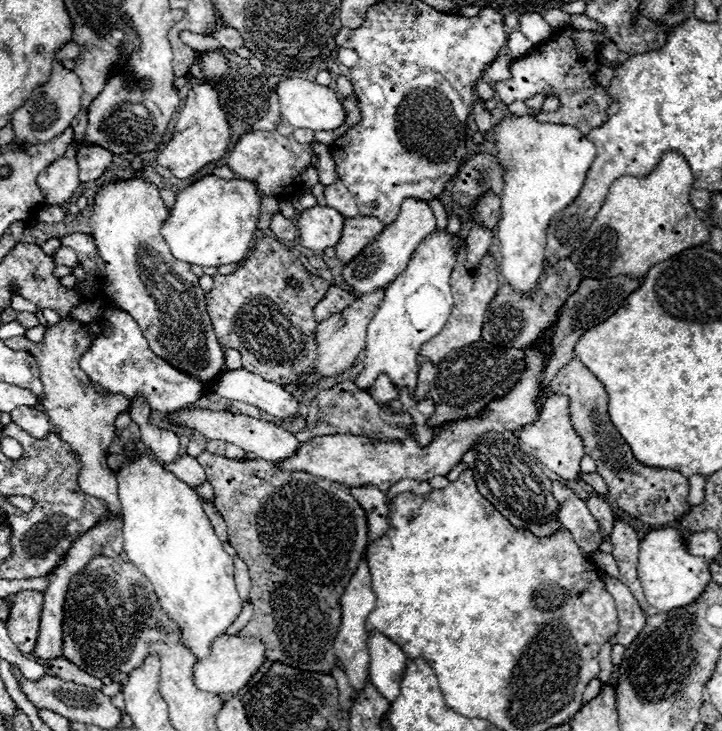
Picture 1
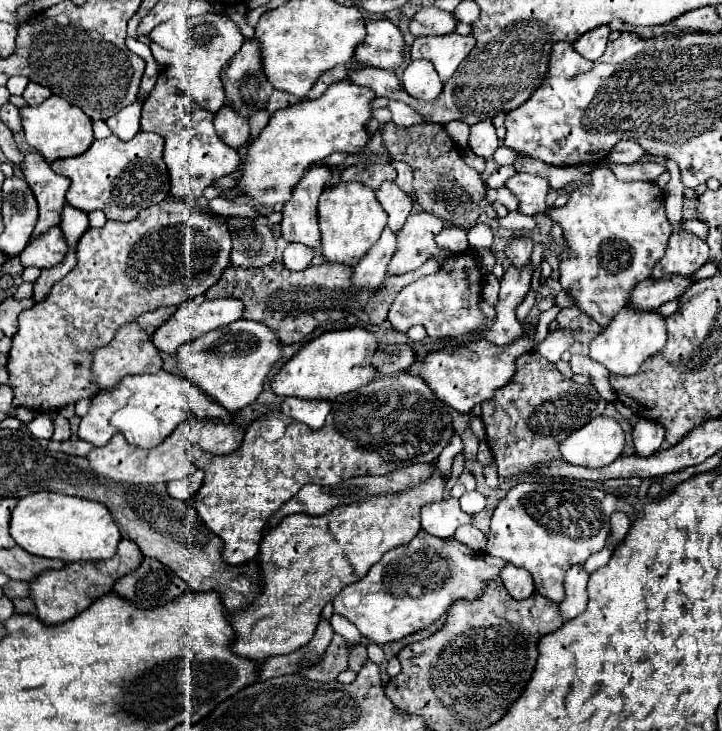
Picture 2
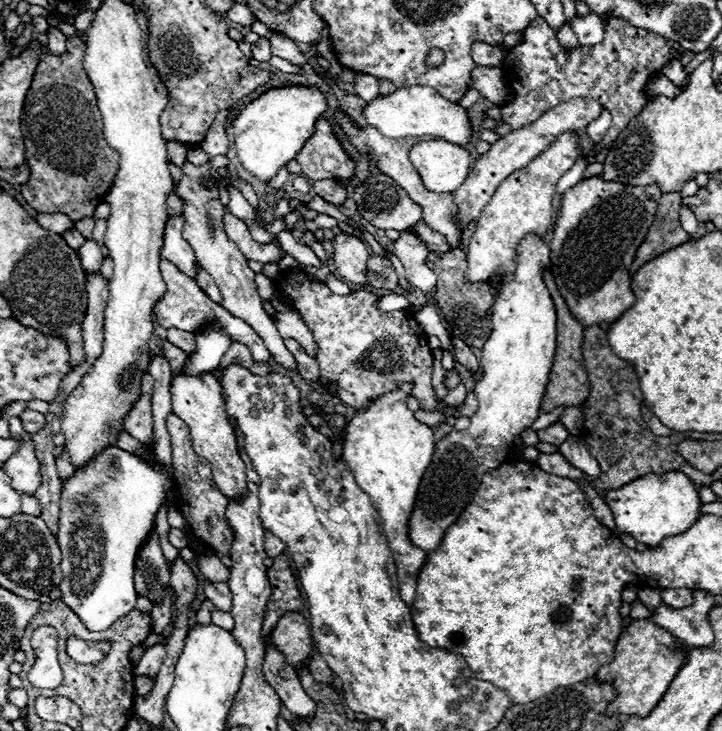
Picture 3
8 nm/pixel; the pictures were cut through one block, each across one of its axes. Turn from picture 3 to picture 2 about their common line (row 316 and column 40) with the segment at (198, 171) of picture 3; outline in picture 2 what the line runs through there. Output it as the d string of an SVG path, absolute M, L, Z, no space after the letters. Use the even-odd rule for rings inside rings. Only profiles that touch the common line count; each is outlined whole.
M56 226L48 232L48 236L40 236L36 240L32 240L22 250L20 262L24 268L36 266L36 268L44 270L44 268L52 268L52 266L60 264L64 260L66 252L68 252L66 238L64 238L62 230Z

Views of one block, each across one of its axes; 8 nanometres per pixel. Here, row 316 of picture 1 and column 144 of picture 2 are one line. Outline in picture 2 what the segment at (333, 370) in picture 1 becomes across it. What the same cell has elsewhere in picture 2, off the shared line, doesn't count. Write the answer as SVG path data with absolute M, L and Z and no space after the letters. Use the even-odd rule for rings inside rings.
M130 322L126 326L122 326L114 340L104 346L98 348L94 352L94 364L92 364L92 376L94 382L102 388L102 390L110 390L114 384L118 384L124 376L128 374L142 374L142 372L158 372L162 368L162 358L156 350L156 346L152 344L150 336L146 334L144 328L138 328L138 322Z

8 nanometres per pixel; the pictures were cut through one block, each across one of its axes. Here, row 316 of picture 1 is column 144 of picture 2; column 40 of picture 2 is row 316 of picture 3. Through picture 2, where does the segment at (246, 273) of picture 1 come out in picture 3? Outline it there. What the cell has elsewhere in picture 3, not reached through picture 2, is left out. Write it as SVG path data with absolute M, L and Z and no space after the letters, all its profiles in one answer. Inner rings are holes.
M284 270L280 272L280 276L274 280L274 290L280 294L280 298L292 306L292 310L296 310L306 328L312 332L316 344L318 344L318 352L316 352L316 360L320 366L320 384L328 384L334 382L338 386L336 390L336 398L340 398L344 404L352 406L352 408L362 408L366 400L380 396L382 392L388 392L394 388L394 382L412 382L412 394L414 398L418 398L422 410L442 410L446 416L468 416L472 418L478 410L478 400L476 396L470 392L466 396L464 408L456 414L454 410L446 408L444 402L436 400L432 384L430 384L430 376L432 376L432 352L428 348L426 342L426 334L420 328L420 324L406 312L406 310L396 310L396 312L386 312L382 314L382 310L378 310L378 294L372 294L368 290L358 290L352 292L348 296L340 296L334 294L324 282L318 280L310 280L302 270Z

